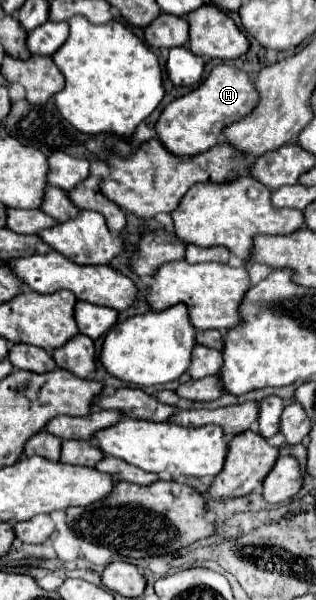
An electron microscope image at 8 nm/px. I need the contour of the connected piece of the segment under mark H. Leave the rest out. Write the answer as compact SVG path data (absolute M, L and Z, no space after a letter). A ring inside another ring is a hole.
M218 64L196 90L188 92L182 98L176 98L164 108L156 124L156 132L162 144L166 144L166 148L172 148L174 154L194 156L218 144L224 136L226 126L240 122L258 106L258 102L258 90L244 70L230 64Z

